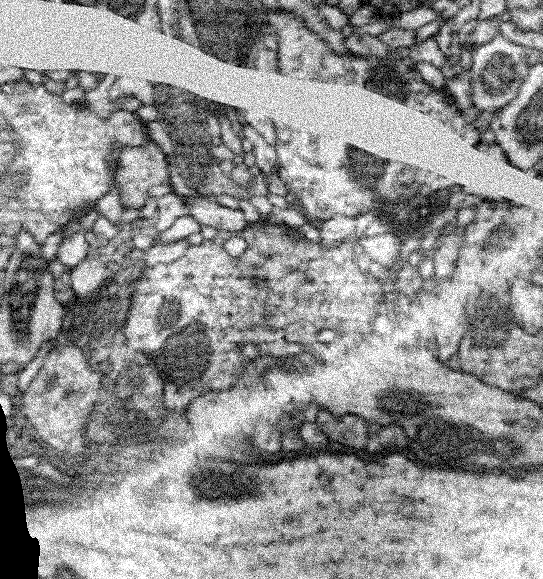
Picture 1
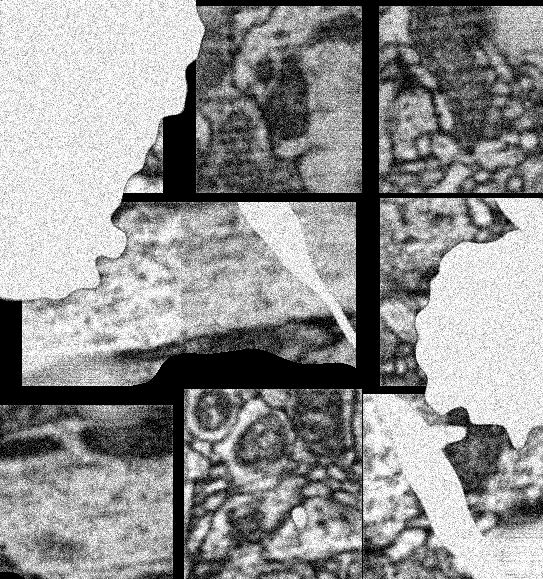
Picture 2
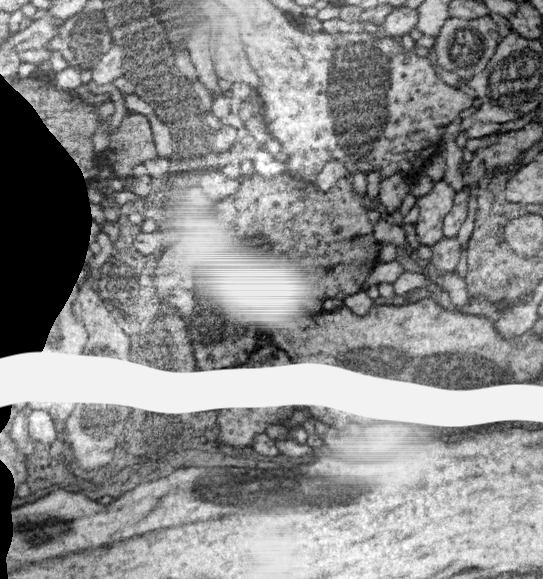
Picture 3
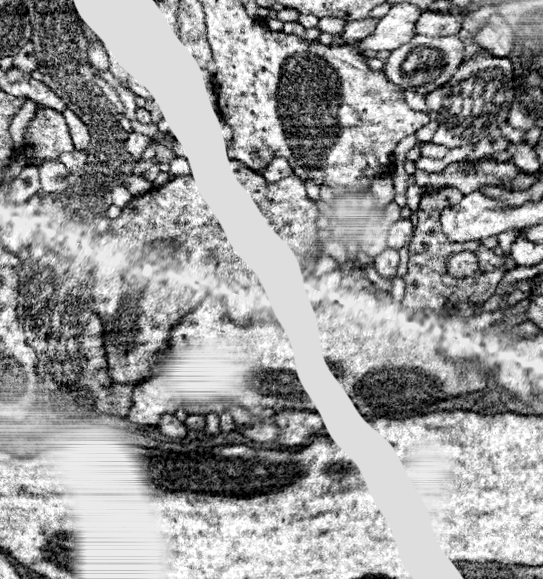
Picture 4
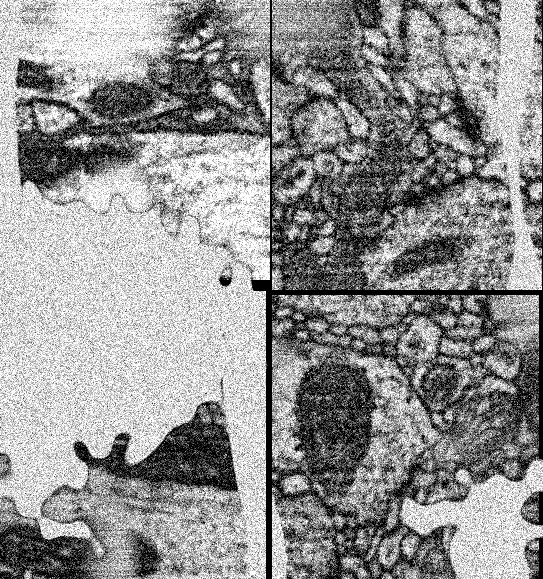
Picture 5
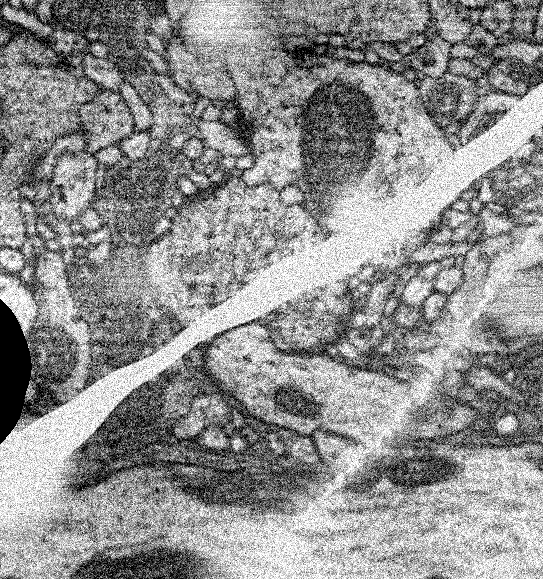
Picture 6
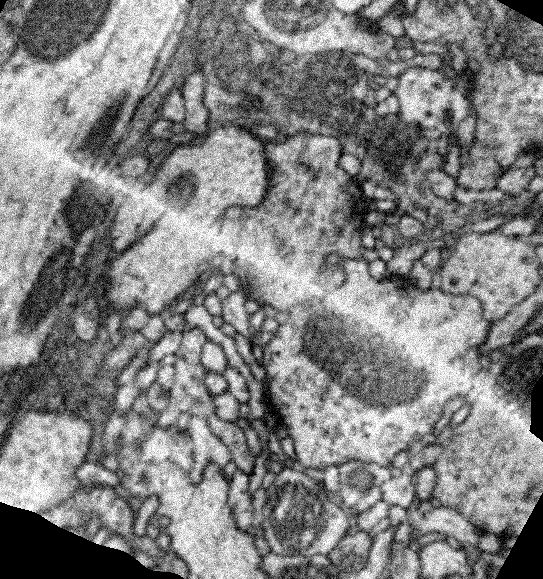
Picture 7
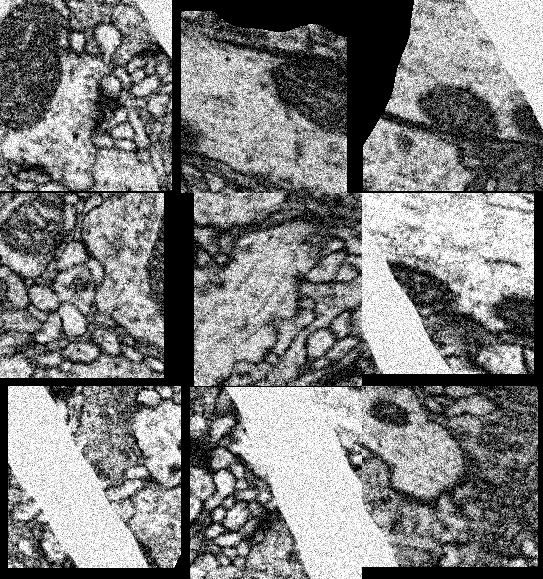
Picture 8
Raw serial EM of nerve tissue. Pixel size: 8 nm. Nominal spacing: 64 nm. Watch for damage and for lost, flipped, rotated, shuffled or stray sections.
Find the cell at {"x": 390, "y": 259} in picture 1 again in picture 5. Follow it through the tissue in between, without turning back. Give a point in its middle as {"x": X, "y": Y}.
{"x": 364, "y": 538}

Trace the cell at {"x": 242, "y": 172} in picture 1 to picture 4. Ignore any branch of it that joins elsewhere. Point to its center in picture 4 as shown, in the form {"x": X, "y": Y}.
{"x": 137, "y": 144}

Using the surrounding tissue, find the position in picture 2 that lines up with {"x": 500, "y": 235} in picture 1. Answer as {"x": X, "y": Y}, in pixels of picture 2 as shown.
{"x": 245, "y": 521}

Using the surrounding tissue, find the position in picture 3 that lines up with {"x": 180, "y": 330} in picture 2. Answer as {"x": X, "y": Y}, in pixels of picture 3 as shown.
{"x": 447, "y": 568}

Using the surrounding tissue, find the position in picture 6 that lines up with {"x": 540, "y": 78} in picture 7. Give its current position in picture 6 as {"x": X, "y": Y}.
{"x": 0, "y": 92}

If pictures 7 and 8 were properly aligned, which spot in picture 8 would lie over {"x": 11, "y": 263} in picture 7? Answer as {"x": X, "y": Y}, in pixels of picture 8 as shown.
{"x": 443, "y": 249}

